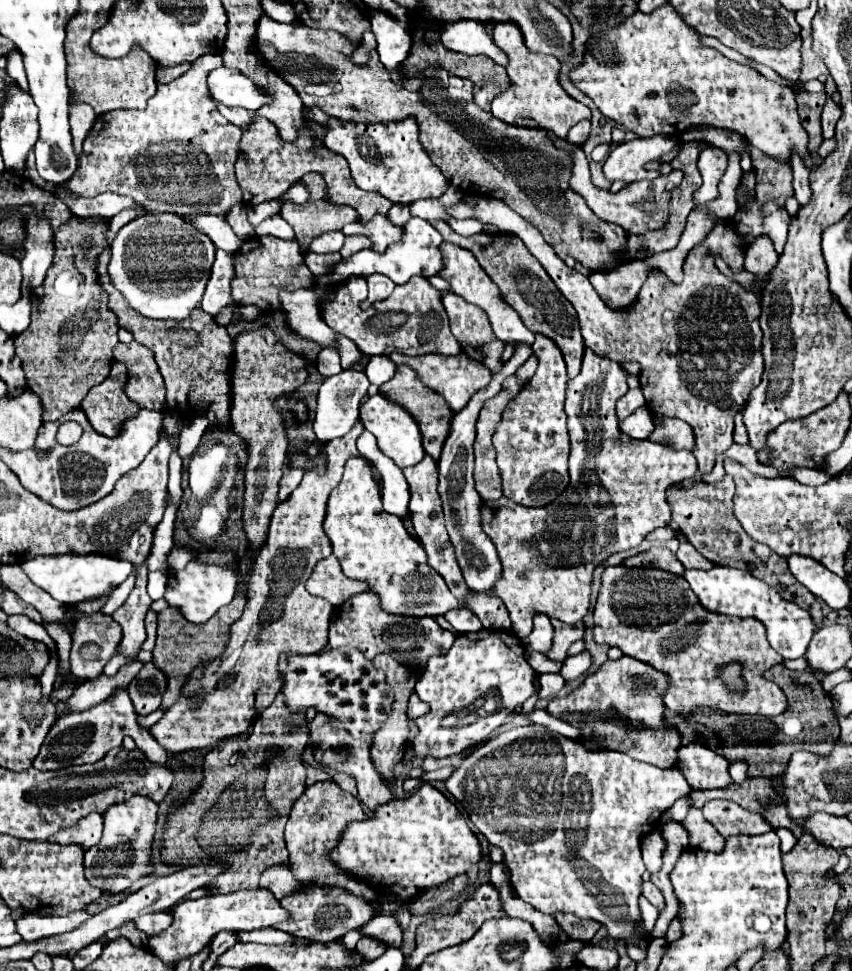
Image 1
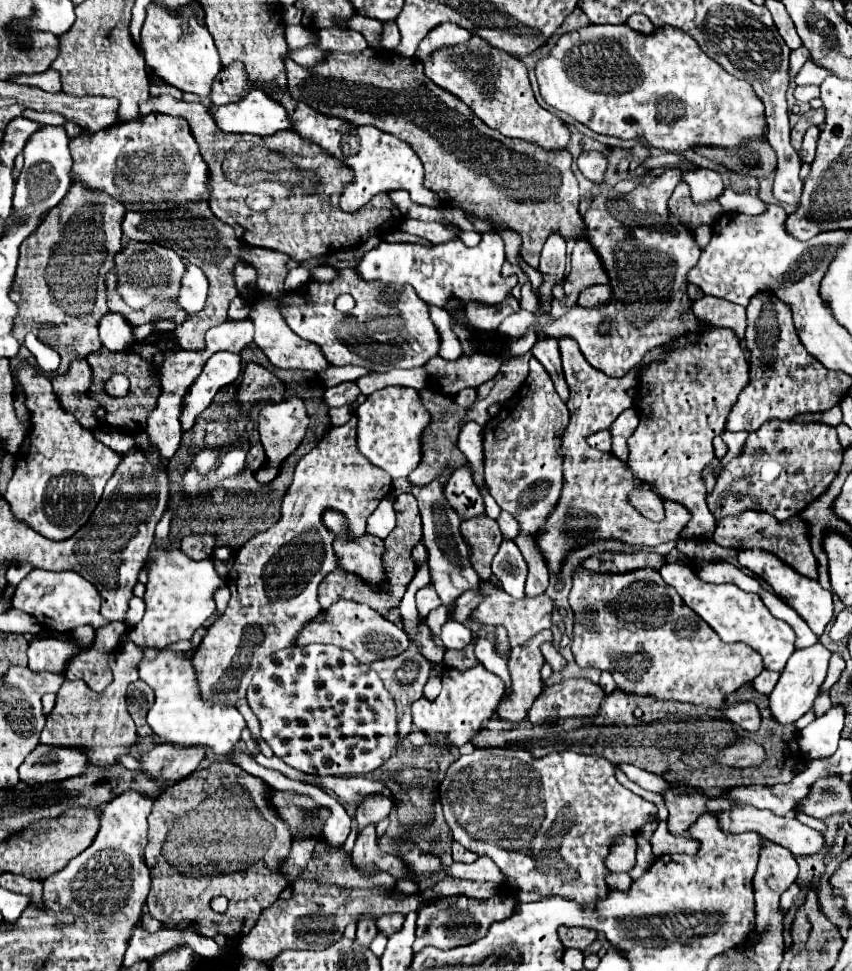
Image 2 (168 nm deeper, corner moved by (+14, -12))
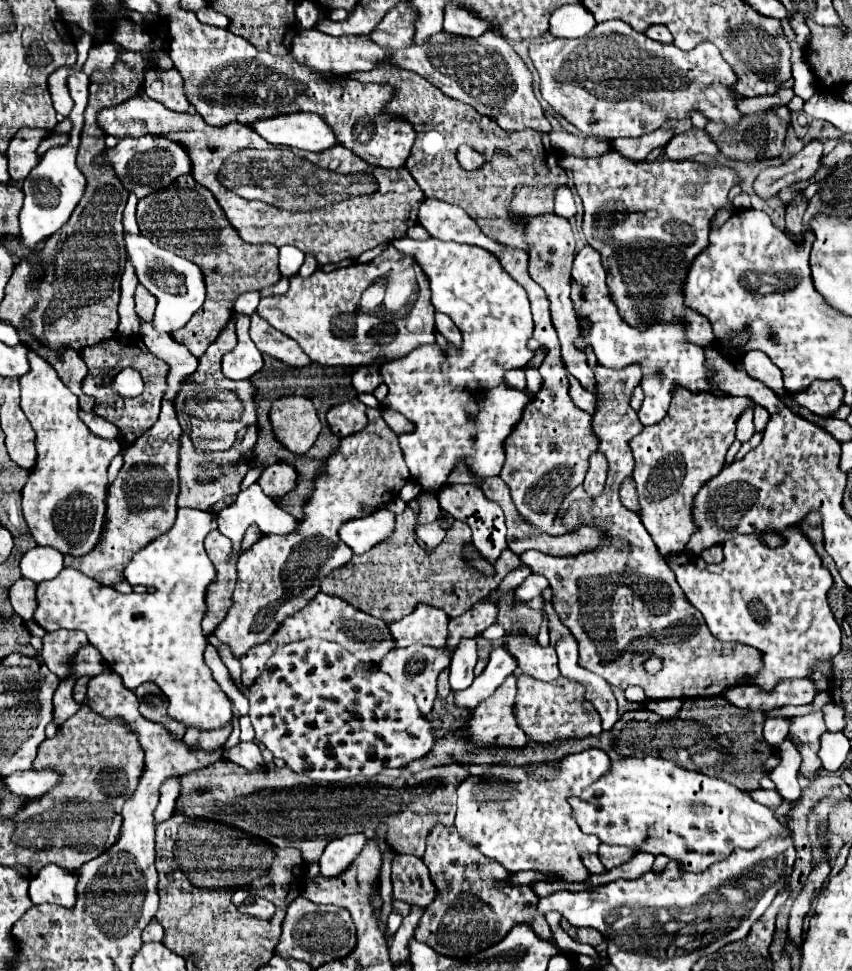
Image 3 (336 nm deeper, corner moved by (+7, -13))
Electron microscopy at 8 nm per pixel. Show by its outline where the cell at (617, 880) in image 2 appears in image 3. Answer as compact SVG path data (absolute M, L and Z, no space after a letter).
M584 854L584 864L592 870L592 874L604 874L606 868L602 866L598 854Z

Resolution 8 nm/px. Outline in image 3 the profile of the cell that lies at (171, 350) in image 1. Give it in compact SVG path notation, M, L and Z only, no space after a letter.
M138 284L136 292L134 292L134 302L136 302L136 314L150 322L154 316L154 308L156 308L156 296L150 294L142 284Z

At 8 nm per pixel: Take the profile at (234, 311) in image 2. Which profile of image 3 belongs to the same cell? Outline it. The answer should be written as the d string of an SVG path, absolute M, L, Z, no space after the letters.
M236 312L236 334L238 344L234 350L224 354L222 358L222 374L230 380L248 380L252 374L256 374L262 368L262 354L256 350L254 342L250 340L248 328L250 328L250 316Z

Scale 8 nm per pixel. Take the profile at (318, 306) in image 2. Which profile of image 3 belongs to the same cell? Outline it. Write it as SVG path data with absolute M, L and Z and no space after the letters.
M378 258L368 262L368 264L356 264L356 266L348 266L348 268L336 268L332 272L324 272L324 270L316 270L310 278L300 278L300 276L292 276L290 278L290 288L286 294L280 296L268 296L262 298L258 304L258 312L260 316L264 316L276 330L288 334L290 338L294 338L304 352L320 366L362 366L362 364L384 364L386 360L396 360L406 356L410 350L418 348L420 344L436 344L436 328L434 328L434 306L430 304L430 286L426 276L418 270L416 272L416 280L420 284L420 294L416 304L412 306L412 310L400 320L400 324L396 322L384 322L378 320L376 316L362 316L358 312L358 302L362 292L372 284L372 274L378 274Z

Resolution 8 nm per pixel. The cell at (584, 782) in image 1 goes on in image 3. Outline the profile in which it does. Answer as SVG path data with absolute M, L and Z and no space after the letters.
M584 750L580 754L568 754L558 762L544 762L544 764L528 764L528 766L514 766L514 764L490 764L484 776L468 776L458 786L458 812L456 812L456 828L460 836L470 842L480 854L500 862L506 870L536 870L544 876L554 874L558 880L564 882L586 882L590 878L588 868L582 864L582 850L596 850L598 838L592 834L584 834L572 816L570 798L580 794L586 786L600 780L612 762L604 750Z

